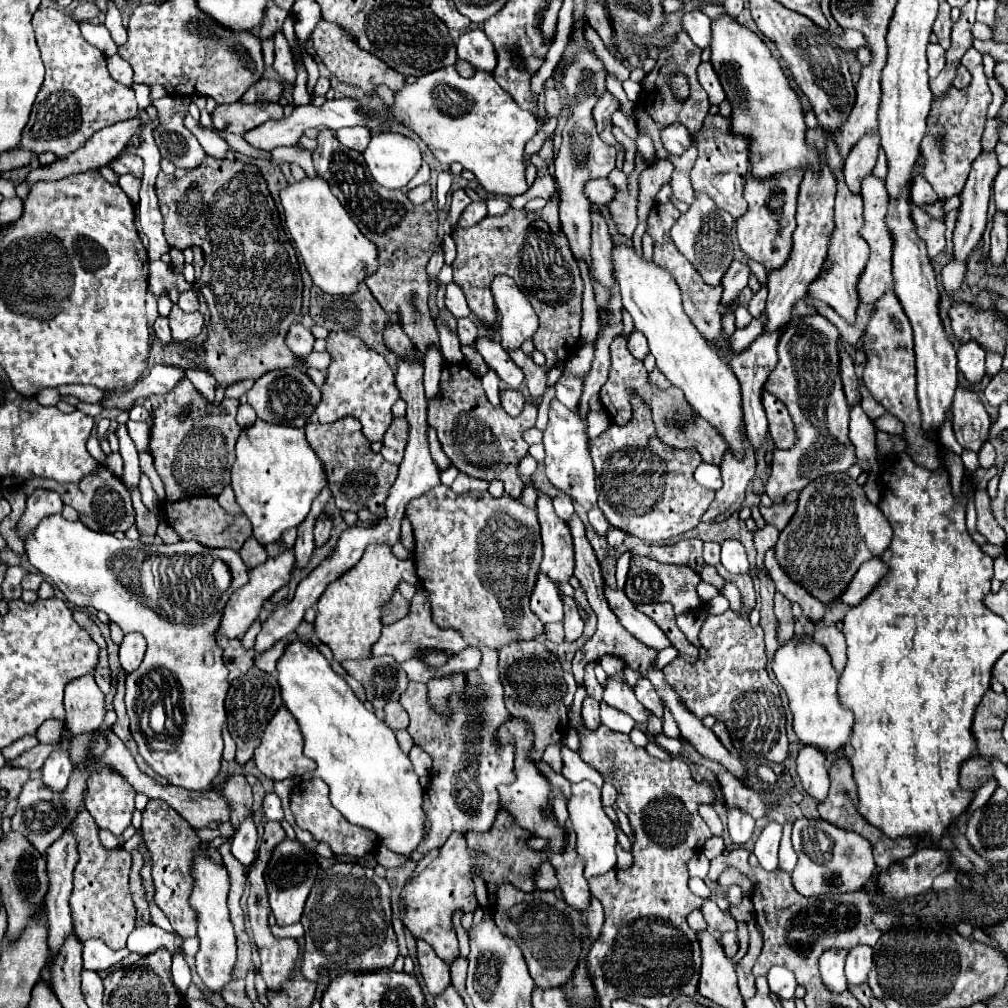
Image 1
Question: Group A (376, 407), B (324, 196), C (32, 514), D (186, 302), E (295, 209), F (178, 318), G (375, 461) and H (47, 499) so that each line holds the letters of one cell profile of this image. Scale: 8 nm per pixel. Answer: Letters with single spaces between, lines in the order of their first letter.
A
B E
C H
D
F
G

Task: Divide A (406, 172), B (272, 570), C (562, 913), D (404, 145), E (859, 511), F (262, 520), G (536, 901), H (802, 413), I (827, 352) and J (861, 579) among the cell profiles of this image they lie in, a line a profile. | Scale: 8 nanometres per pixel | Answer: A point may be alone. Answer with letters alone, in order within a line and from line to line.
A D
B
C G
E
F
H I
J

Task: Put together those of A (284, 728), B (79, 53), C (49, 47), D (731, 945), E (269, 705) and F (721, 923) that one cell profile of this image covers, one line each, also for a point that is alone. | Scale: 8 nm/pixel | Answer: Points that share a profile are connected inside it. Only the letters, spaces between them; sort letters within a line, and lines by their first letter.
A
B C
D
E
F

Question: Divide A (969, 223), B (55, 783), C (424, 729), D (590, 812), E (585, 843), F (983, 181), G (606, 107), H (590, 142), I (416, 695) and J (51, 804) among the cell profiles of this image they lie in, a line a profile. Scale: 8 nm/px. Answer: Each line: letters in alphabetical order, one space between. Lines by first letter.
A F
B
C I
D E
G
H
J

